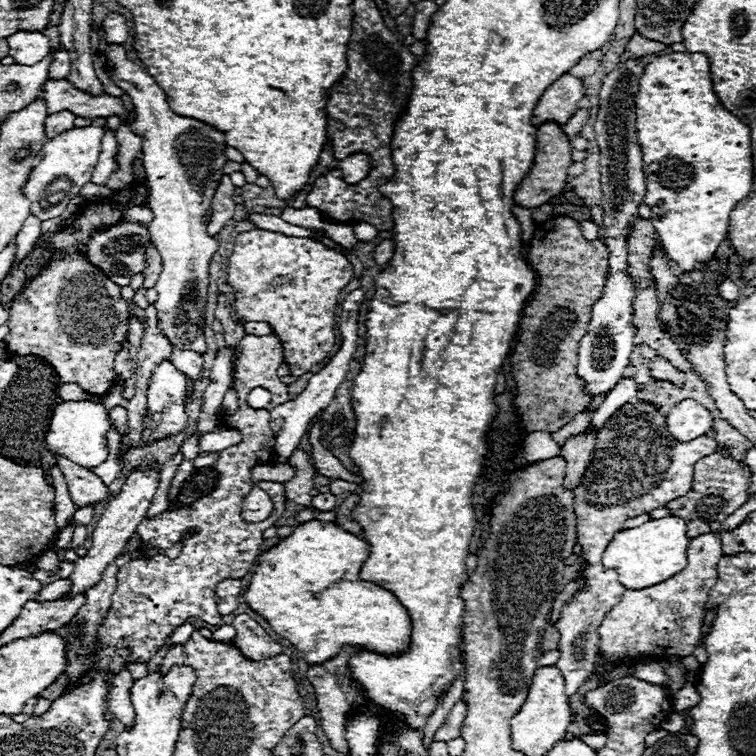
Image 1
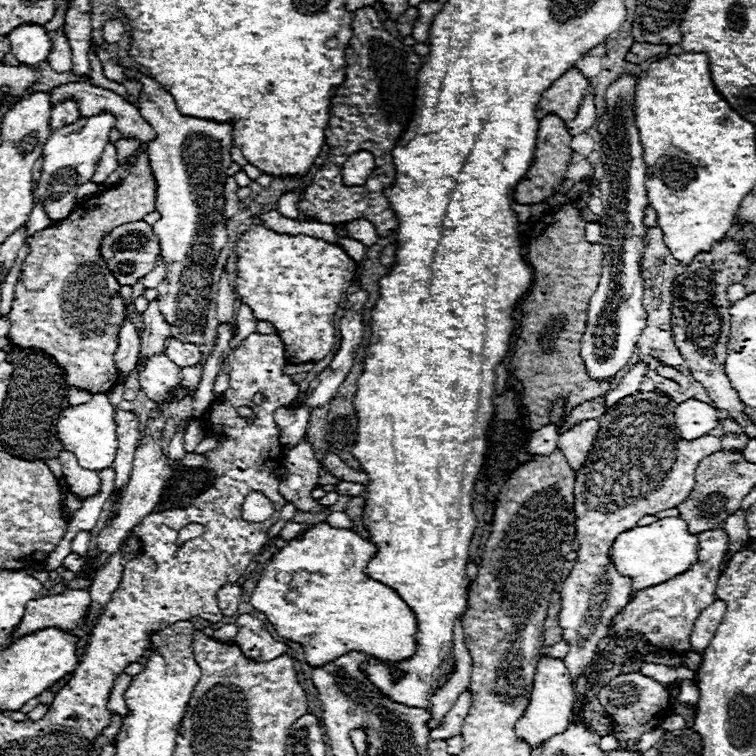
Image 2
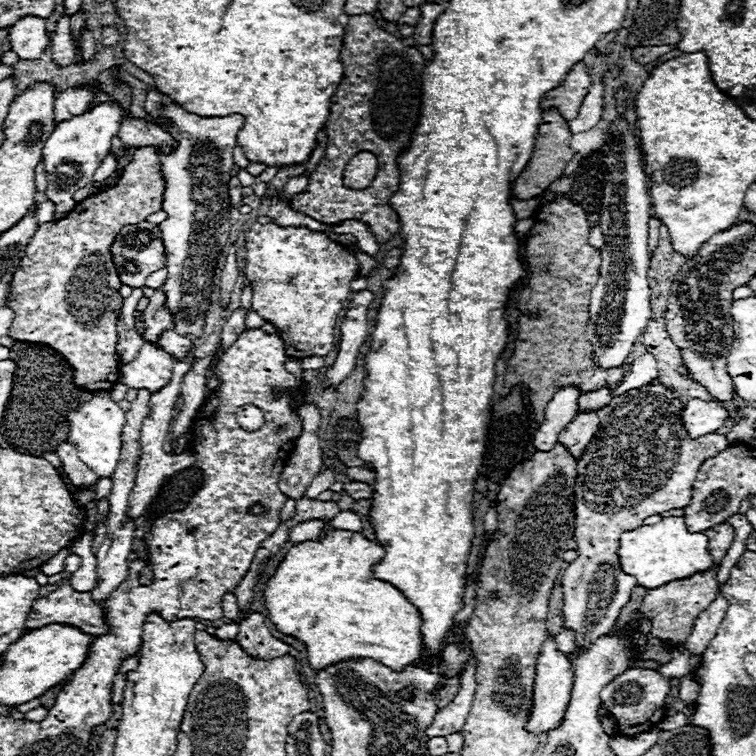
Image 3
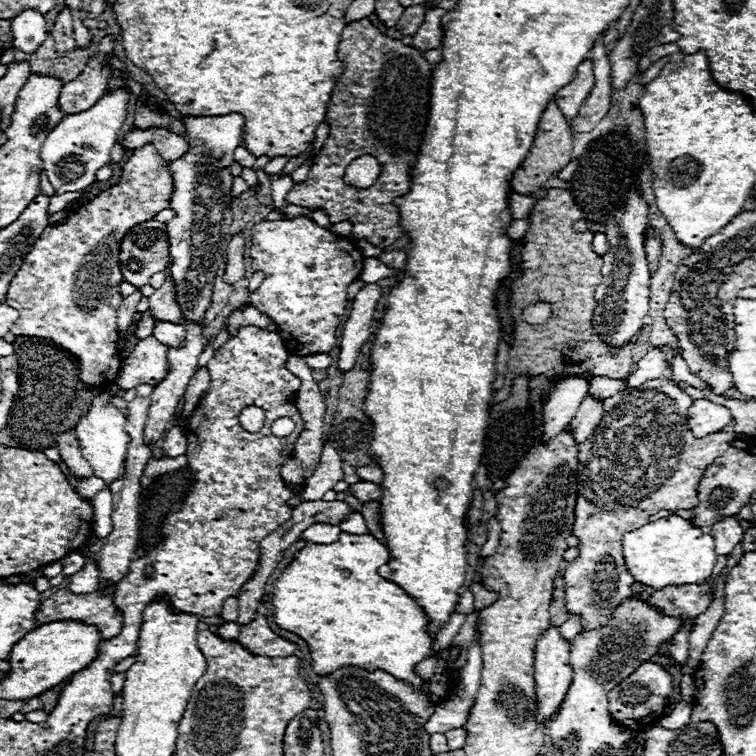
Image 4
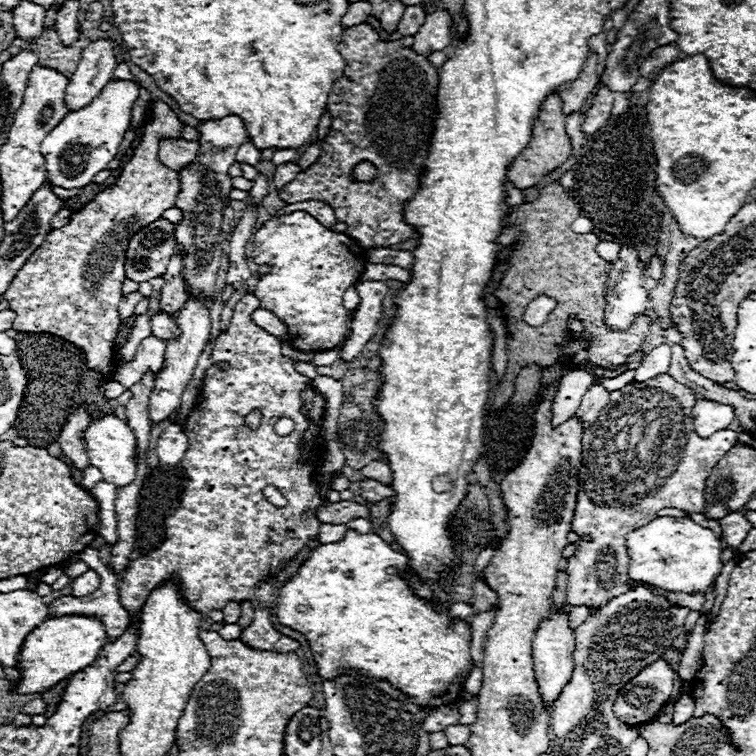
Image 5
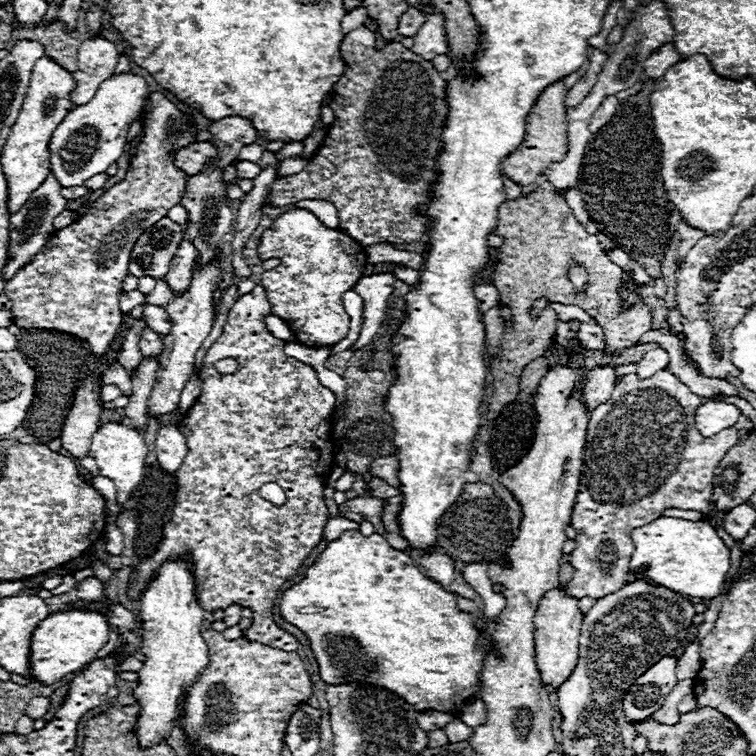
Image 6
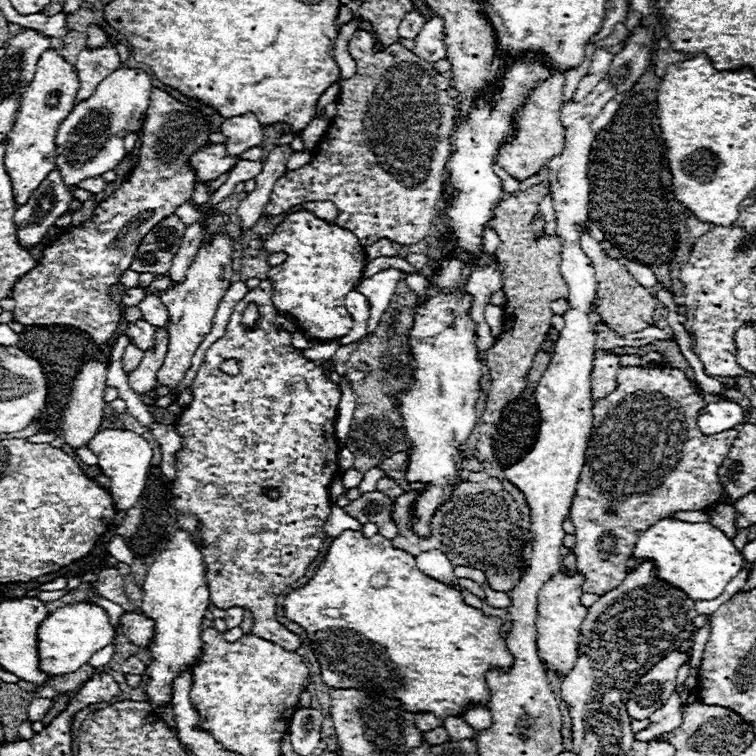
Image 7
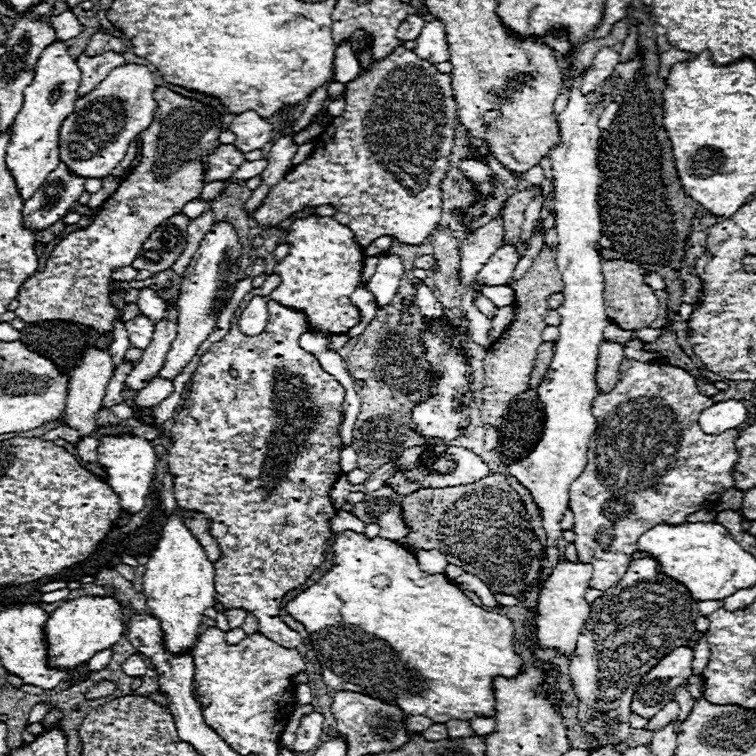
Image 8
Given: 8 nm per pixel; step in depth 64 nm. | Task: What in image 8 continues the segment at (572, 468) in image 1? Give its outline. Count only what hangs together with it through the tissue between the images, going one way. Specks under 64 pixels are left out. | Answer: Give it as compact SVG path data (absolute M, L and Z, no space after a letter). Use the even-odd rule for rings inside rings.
M604 340L600 344L600 354L598 354L598 388L600 392L608 392L612 390L612 386L616 386L618 382L618 368L620 362L624 360L624 344L620 342L608 342Z

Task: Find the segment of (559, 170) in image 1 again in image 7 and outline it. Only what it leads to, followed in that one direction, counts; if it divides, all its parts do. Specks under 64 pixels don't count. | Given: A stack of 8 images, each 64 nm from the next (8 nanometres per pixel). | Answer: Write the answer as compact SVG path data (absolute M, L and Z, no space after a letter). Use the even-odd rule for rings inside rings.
M554 70L554 74L550 78L546 78L544 82L540 82L540 86L536 84L536 88L530 90L530 94L526 96L528 100L524 102L524 106L514 116L514 128L516 128L514 138L506 140L498 148L496 164L520 182L530 178L532 174L540 172L540 168L552 156L556 156L564 150L564 126L560 122L562 86L564 86L564 72L560 72L560 70Z

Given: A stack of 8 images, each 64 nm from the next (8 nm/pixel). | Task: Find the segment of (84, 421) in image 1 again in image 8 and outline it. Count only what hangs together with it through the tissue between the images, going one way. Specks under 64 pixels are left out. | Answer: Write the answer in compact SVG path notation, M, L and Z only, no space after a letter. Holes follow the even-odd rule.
M104 436L98 446L98 462L106 470L106 482L112 486L112 490L120 496L122 510L136 514L144 510L146 496L150 492L152 480L156 476L156 454L152 448L152 442L140 436Z

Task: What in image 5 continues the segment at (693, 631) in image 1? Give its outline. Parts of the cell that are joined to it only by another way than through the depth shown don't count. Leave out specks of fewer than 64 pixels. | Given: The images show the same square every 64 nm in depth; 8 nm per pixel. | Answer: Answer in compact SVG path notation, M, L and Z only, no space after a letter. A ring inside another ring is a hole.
M736 510L736 512L728 514L726 518L720 518L718 522L720 522L722 532L724 532L724 540L722 540L722 546L724 548L726 546L732 546L732 548L740 546L742 540L746 538L748 530L752 528L752 524L748 522L744 510ZM668 592L668 598L672 598L676 606L688 606L690 610L702 610L706 602L702 594L684 594L684 592Z

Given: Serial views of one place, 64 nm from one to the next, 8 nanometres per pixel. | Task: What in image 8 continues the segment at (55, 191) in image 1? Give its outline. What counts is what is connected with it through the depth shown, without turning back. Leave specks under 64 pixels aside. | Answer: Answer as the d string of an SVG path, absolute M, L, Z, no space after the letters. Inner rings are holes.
M124 64L114 68L96 90L76 100L74 112L62 122L60 160L84 178L106 178L124 160L128 144L152 124L158 108L154 90L156 80L148 66Z

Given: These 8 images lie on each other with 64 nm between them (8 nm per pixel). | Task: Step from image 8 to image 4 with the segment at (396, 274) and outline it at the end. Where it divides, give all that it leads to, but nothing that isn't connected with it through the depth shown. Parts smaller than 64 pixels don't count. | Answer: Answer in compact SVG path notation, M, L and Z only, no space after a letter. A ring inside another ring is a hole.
M366 284L358 294L356 300L350 304L348 322L342 326L342 342L340 342L340 356L338 368L342 372L350 370L356 364L356 356L362 344L372 334L372 320L376 312L376 304L382 296L382 288L378 284Z

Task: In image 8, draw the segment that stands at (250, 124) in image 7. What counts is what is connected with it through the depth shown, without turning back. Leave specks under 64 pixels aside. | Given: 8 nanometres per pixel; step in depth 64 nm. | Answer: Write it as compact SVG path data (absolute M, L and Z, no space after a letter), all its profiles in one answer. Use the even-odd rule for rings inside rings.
M248 110L234 118L230 130L236 134L236 142L234 142L236 148L247 153L268 144L272 140L274 126L270 124L268 118L262 118L254 110Z

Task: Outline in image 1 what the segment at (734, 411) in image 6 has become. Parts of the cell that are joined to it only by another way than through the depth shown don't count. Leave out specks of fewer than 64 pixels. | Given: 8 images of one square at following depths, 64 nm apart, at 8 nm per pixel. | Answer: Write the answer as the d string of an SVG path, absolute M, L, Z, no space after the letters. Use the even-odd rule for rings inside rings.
M690 398L676 404L668 414L668 432L680 442L704 436L712 428L712 424L714 424L712 412Z

